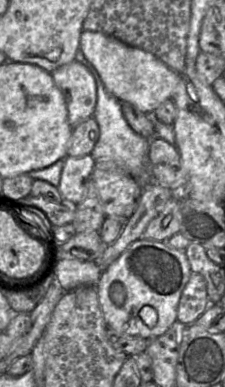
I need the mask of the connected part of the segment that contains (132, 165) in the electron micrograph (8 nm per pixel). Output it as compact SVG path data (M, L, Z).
M80 48L76 53L75 60L88 68L95 78L97 85L97 103L93 117L98 123L100 136L91 152L92 157L95 161L101 159L114 161L136 180L136 177L141 175L143 164L145 164L145 161L148 161L150 140L142 137L129 126L122 111L122 102L106 90L99 73L85 58Z

